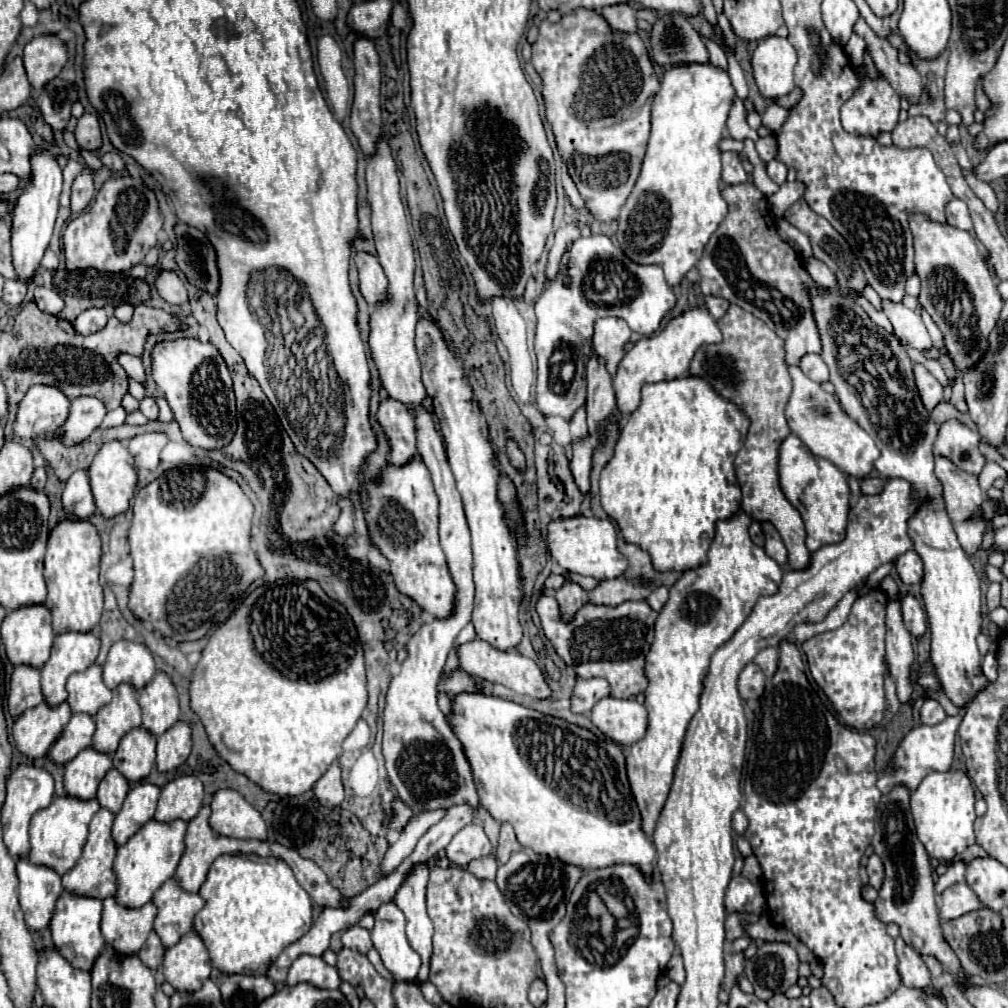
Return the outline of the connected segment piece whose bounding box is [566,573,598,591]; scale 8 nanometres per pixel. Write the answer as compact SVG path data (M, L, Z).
M566 573L566 575L568 575L572 581L576 581L584 591L592 591L592 589L598 585L598 581L596 581L594 577L584 577L584 575L576 575L576 573L572 573L572 575Z

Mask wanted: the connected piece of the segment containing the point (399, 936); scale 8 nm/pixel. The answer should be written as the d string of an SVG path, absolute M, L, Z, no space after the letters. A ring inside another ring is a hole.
M386 903L386 905L378 907L378 911L374 913L374 919L376 919L376 923L374 923L374 929L372 929L370 935L372 935L374 947L378 949L378 953L382 957L384 967L392 973L394 981L398 981L398 983L410 983L410 981L414 981L414 977L418 973L420 957L418 957L418 953L414 953L414 949L410 947L410 943L406 939L402 911L394 903Z

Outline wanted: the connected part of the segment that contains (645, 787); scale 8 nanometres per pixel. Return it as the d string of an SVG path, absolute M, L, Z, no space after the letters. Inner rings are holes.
M744 509L716 523L716 535L708 549L708 563L682 573L670 587L670 599L656 619L654 645L646 655L648 687L644 691L644 705L650 717L648 731L642 741L630 747L630 753L626 747L628 781L642 817L642 831L648 837L654 833L666 803L686 725L698 711L698 697L710 655L746 621L758 597L778 591L778 583L784 575L784 569L750 539L750 523L752 519Z

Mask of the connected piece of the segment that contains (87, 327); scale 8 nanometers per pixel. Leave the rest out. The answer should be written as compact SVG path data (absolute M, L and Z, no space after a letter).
M86 309L86 311L82 311L82 313L76 317L76 321L74 321L72 325L74 325L74 329L76 329L78 333L90 335L90 333L96 333L96 331L104 329L106 321L108 321L106 309Z

